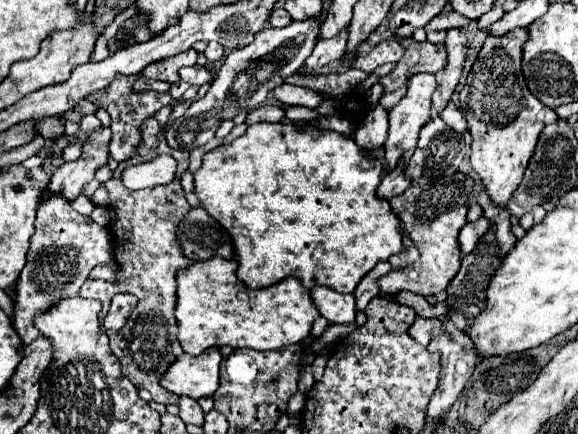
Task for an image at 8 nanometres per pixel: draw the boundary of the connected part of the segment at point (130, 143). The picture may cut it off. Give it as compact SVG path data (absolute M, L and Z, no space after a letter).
M123 76L123 78L115 78L115 82L111 82L111 86L99 90L97 94L91 94L89 96L89 102L93 102L95 106L101 106L109 112L111 116L111 144L109 144L109 152L111 152L111 158L117 160L117 162L125 162L129 158L133 158L133 154L137 154L139 146L141 146L141 126L145 124L147 118L153 118L159 108L167 106L171 102L171 94L165 92L165 94L159 94L159 92L153 92L153 90L147 90L147 92L135 92L133 90L133 84L135 84L137 76Z

